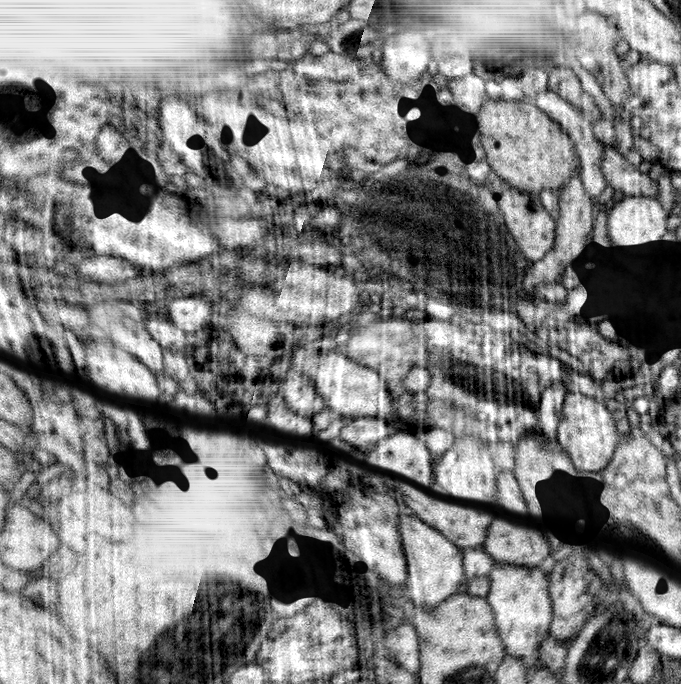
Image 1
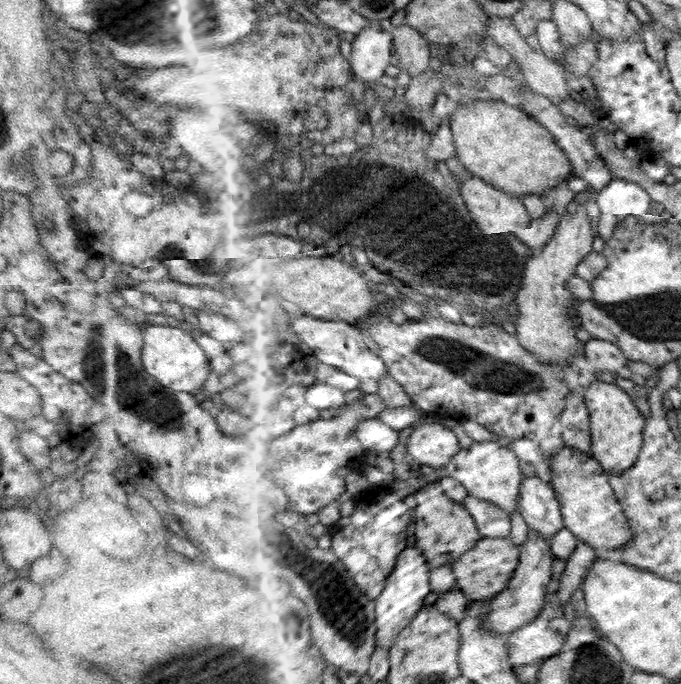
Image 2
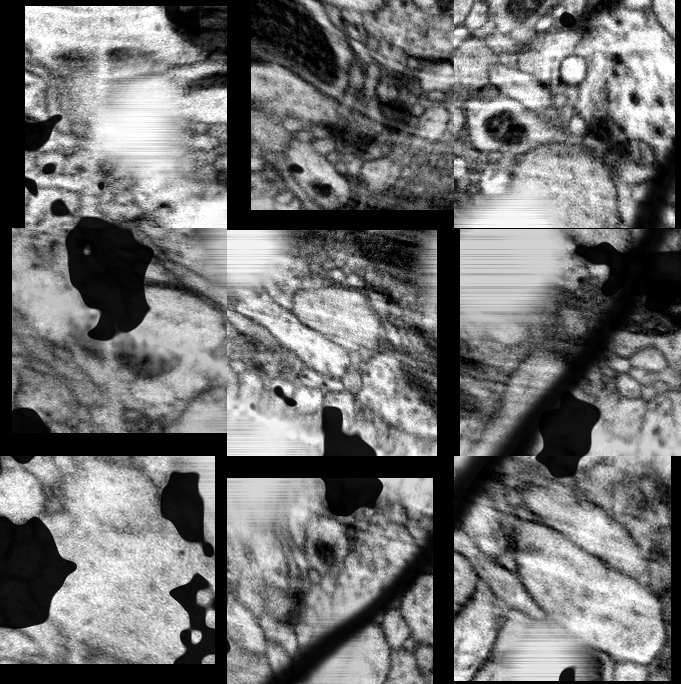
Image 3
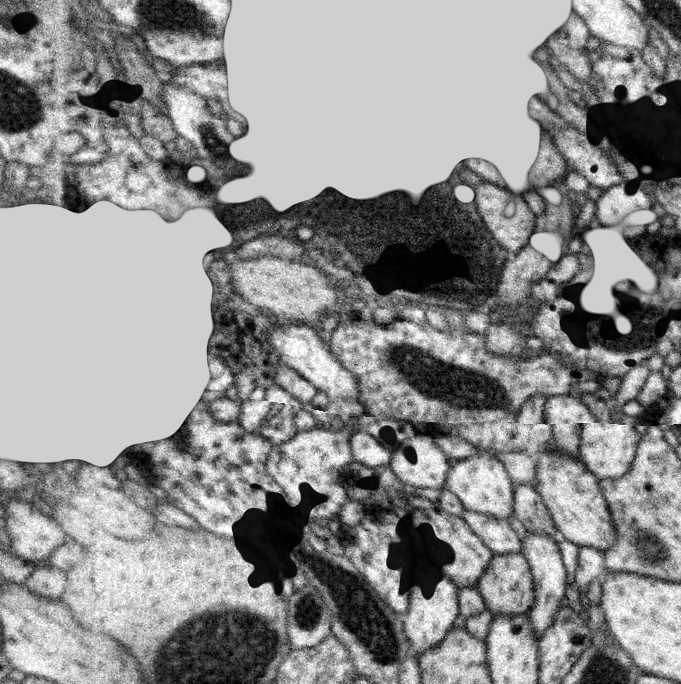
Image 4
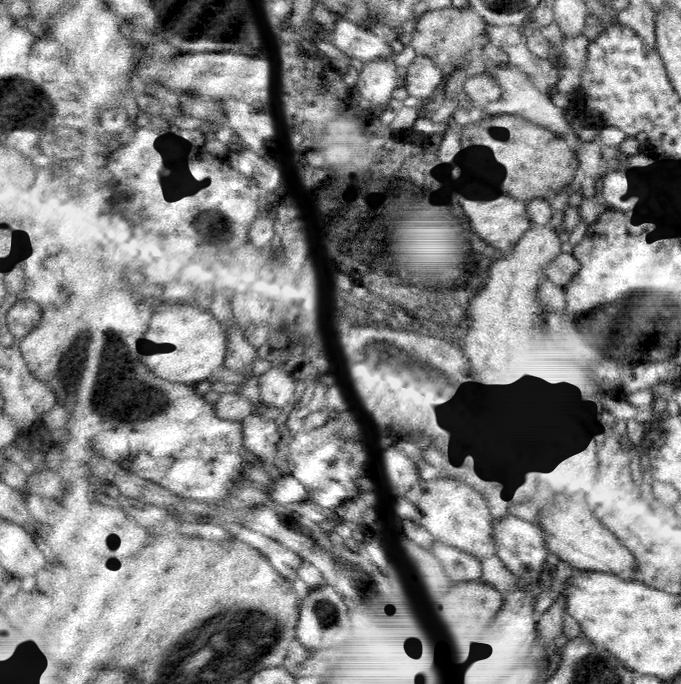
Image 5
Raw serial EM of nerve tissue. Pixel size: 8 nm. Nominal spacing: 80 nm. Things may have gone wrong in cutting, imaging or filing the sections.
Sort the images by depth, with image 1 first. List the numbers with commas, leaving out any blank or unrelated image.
1, 4, 2, 5, 3

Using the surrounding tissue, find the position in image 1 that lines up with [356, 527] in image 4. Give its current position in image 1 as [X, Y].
[339, 499]

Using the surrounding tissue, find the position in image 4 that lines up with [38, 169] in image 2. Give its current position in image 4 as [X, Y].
[51, 148]

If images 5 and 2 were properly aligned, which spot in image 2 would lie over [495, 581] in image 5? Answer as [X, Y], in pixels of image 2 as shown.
[515, 546]

